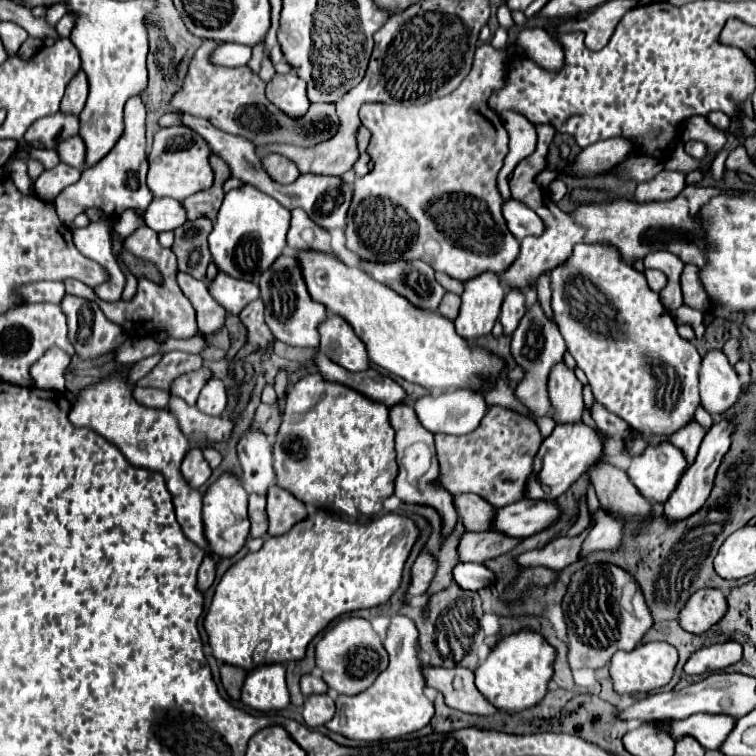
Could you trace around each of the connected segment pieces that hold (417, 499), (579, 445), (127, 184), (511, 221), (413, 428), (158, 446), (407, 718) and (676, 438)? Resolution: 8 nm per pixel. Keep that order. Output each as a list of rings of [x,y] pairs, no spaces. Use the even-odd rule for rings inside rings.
[[[432,459],[432,467],[416,483],[410,483],[406,479],[406,469],[400,465],[398,477],[396,477],[396,497],[408,505],[428,505],[436,509],[442,519],[442,537],[448,537],[454,531],[458,515],[452,505],[452,495],[440,489],[440,485],[436,483],[436,477],[438,477],[436,459]]]
[[[584,423],[556,425],[552,435],[542,441],[536,453],[534,467],[526,483],[526,499],[554,501],[556,497],[560,497],[580,475],[584,475],[584,471],[590,469],[590,465],[596,463],[596,459],[602,457],[604,441],[606,441],[606,435],[602,435],[600,431],[594,431]]]
[[[130,97],[124,107],[124,133],[120,141],[114,145],[114,149],[96,165],[86,167],[80,181],[66,187],[56,197],[56,211],[60,221],[66,225],[80,215],[84,209],[94,207],[100,209],[108,219],[118,219],[124,211],[134,209],[138,215],[144,215],[148,205],[152,203],[152,193],[146,187],[146,171],[148,171],[148,159],[146,159],[146,109],[140,97]]]
[[[506,201],[504,203],[504,217],[508,221],[508,229],[510,233],[522,241],[528,235],[540,237],[544,233],[544,221],[528,207],[524,207],[520,201]]]
[[[402,401],[398,405],[390,407],[390,425],[396,431],[396,451],[398,451],[398,463],[404,455],[404,449],[416,441],[422,441],[426,445],[430,445],[434,449],[434,435],[428,433],[428,429],[424,429],[420,425],[420,421],[416,421],[416,413],[412,413],[412,403]]]
[[[124,371],[110,373],[102,381],[82,387],[70,411],[70,421],[74,425],[94,427],[94,431],[106,437],[108,441],[112,441],[132,465],[148,467],[152,471],[162,473],[166,479],[168,491],[174,497],[176,517],[178,517],[178,523],[184,535],[188,535],[190,541],[194,541],[202,549],[208,549],[206,539],[204,539],[204,529],[202,529],[202,493],[192,489],[180,473],[180,463],[190,447],[188,437],[184,437],[184,433],[180,431],[178,419],[172,411],[140,405],[132,397],[132,389],[134,387],[128,381],[128,373]]]
[[[392,617],[388,637],[384,641],[384,647],[390,655],[388,669],[380,673],[380,677],[370,685],[370,689],[354,697],[340,695],[336,699],[336,715],[326,723],[328,731],[340,733],[354,741],[382,741],[414,733],[430,723],[430,719],[434,717],[434,703],[424,695],[426,685],[422,677],[416,637],[416,625],[408,617]]]
[[[694,421],[692,425],[680,429],[680,433],[674,433],[672,435],[672,445],[676,445],[682,453],[684,453],[684,459],[686,459],[686,467],[690,467],[696,459],[696,453],[700,449],[700,443],[702,443],[702,437],[704,437],[704,429]]]

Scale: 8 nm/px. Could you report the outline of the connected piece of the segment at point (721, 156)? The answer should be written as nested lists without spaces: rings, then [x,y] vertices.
[[[723,149],[714,159],[714,161],[711,163],[710,172],[712,177],[716,181],[720,181],[723,178],[724,171],[725,171],[724,164],[728,155],[729,155],[729,151],[726,149]]]

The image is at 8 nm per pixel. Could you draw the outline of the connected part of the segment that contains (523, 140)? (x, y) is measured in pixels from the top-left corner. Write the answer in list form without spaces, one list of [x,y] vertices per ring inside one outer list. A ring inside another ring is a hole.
[[[502,113],[502,121],[510,135],[510,151],[506,155],[502,171],[498,175],[498,189],[500,189],[502,199],[506,201],[510,197],[508,175],[512,173],[516,163],[522,161],[524,157],[528,157],[532,153],[532,149],[536,147],[536,127],[528,119],[524,119],[516,113]]]

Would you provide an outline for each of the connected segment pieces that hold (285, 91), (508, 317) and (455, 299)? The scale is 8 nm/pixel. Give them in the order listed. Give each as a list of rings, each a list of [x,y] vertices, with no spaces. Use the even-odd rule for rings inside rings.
[[[296,73],[274,75],[272,81],[266,85],[266,99],[290,119],[304,117],[310,107],[304,81],[300,81]]]
[[[518,289],[508,291],[506,297],[504,297],[504,303],[502,303],[502,313],[500,313],[500,323],[504,327],[504,335],[512,337],[520,319],[524,317],[524,313],[526,313],[524,295]]]
[[[446,293],[444,295],[444,301],[440,303],[440,309],[438,313],[450,321],[454,321],[458,317],[458,311],[460,311],[460,297],[454,295],[454,293]]]

